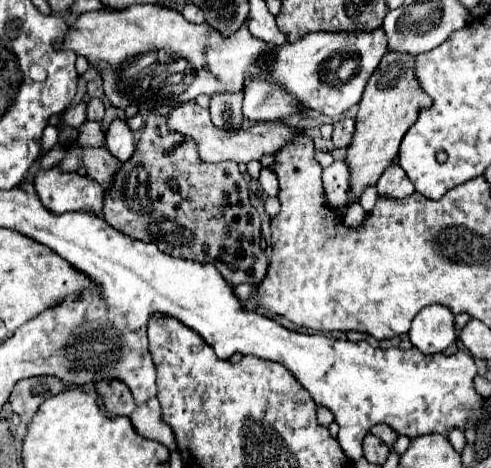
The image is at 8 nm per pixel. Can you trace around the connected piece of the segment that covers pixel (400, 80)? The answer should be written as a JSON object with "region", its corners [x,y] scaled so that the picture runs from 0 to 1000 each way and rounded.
{"region":[[[788,113],[776,126],[768,152],[756,160],[739,194],[739,212],[731,216],[727,271],[715,310],[707,314],[703,340],[715,370],[715,425],[707,429],[707,438],[731,429],[735,412],[747,400],[764,395],[784,361],[800,353],[825,280],[833,280],[833,271],[845,263],[853,233],[874,224],[878,212],[870,212],[870,203],[853,190],[853,177],[845,173],[841,122],[829,113]]]}

